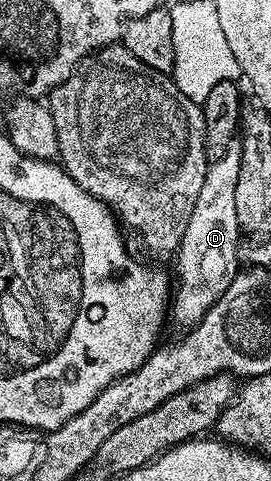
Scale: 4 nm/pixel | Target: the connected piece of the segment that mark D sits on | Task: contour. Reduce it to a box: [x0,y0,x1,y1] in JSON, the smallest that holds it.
[170,141,242,328]

